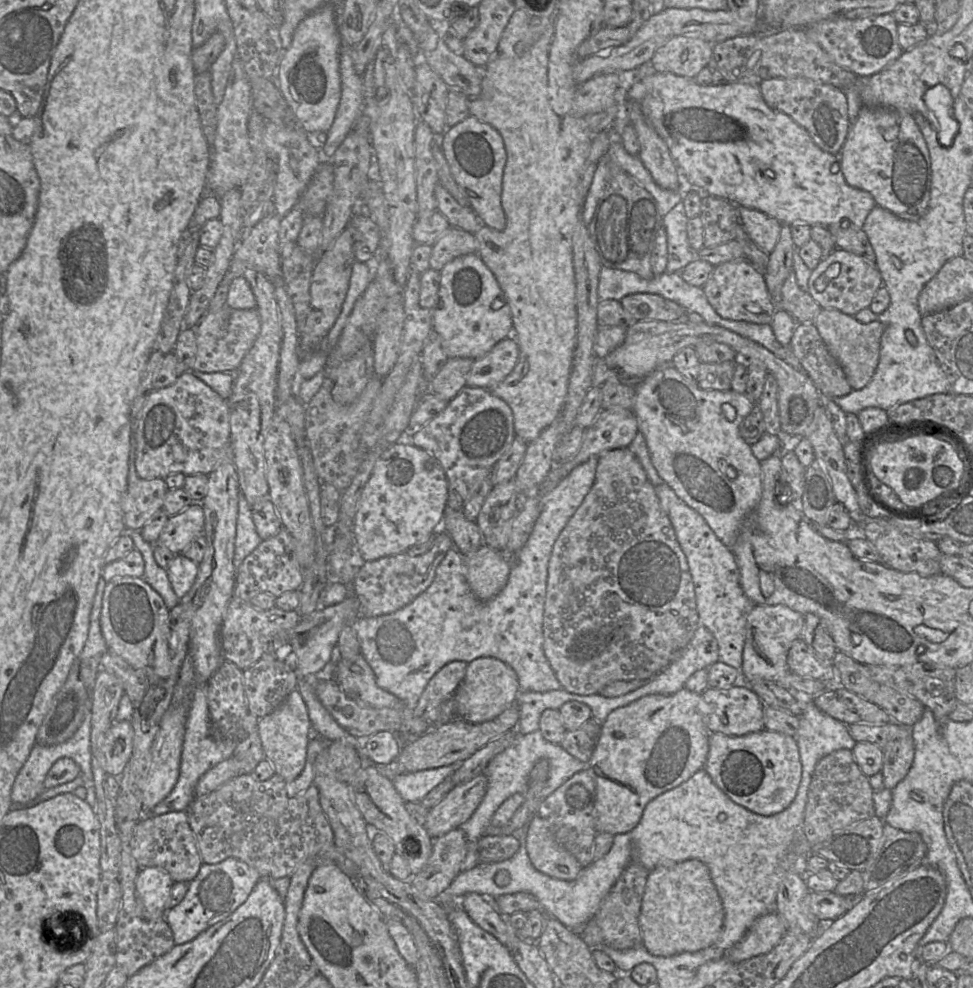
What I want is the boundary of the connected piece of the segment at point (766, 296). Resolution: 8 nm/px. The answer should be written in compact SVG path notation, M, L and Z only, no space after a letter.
M745 258L714 267L702 289L710 305L722 318L756 324L771 324L776 306L767 289L764 273Z

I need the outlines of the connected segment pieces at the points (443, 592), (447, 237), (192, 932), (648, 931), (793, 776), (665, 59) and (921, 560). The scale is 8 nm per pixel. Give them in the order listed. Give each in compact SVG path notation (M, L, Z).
M591 457L574 468L543 497L533 530L526 544L512 557L508 581L494 598L482 601L473 594L466 579L465 557L453 547L438 566L432 584L410 604L392 614L378 617L359 616L356 619L355 630L360 653L372 668L378 687L396 696L407 708L414 709L429 680L446 664L453 661L469 663L477 658L493 657L515 671L520 691L543 693L562 688L543 650L548 564L557 538L593 486L597 464L598 457Z
M450 227L432 246L430 269L441 271L455 258L478 252L478 241L474 234Z
M227 858L218 864L203 863L197 876L189 882L183 900L164 915L175 944L192 941L201 932L231 915L247 900L260 879L261 875L255 868L235 858Z
M696 859L663 865L648 874L639 924L642 945L654 955L670 957L697 952L718 940L724 924L724 907L712 881L709 868Z
M767 729L744 736L711 733L704 769L732 802L761 816L785 810L795 799L802 777L795 738Z
M676 36L660 46L649 62L656 71L695 78L704 67L711 65L712 54L713 44L699 38Z
M865 521L865 539L871 542L881 557L881 563L901 571L921 576L939 574L941 552L936 542L916 539L890 524Z

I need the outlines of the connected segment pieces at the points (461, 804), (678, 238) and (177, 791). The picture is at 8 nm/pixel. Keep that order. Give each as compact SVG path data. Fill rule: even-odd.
M481 773L468 782L455 785L429 813L424 828L431 838L460 828L480 805L487 790L487 778Z
M682 201L663 216L663 228L667 234L667 273L680 273L697 257L697 252L692 250L688 241L688 220Z
M198 685L194 693L194 698L192 698L192 704L186 722L180 772L177 783L164 800L156 805L150 812L144 812L144 814L158 816L177 811L186 811L195 799L194 791L199 779L208 770L225 759L227 758L223 755L212 737L212 724L207 701L207 686Z

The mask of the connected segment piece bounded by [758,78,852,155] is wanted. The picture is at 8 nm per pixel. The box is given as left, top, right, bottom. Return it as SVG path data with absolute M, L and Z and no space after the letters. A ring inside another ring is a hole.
M768 78L758 85L769 108L792 118L809 133L821 150L833 155L840 152L852 124L848 99L843 90L807 78Z

